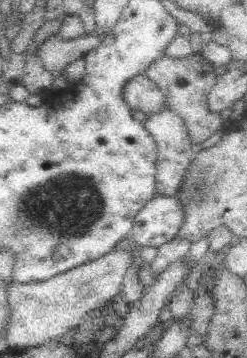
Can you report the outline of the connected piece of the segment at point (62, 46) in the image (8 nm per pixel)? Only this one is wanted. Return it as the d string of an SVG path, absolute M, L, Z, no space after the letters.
M86 34L69 41L62 40L57 35L49 36L39 46L39 58L47 71L55 77L65 72L69 63L73 63L88 51L97 47L105 35Z

